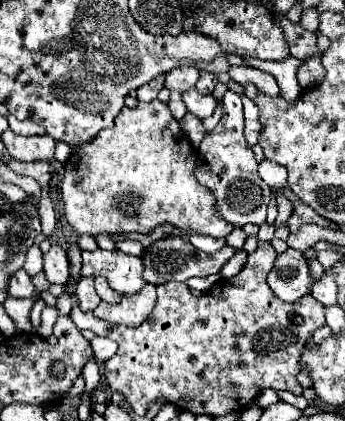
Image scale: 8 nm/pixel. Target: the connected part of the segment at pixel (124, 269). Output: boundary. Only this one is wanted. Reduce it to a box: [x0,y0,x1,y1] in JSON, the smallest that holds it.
[81,251,145,295]

